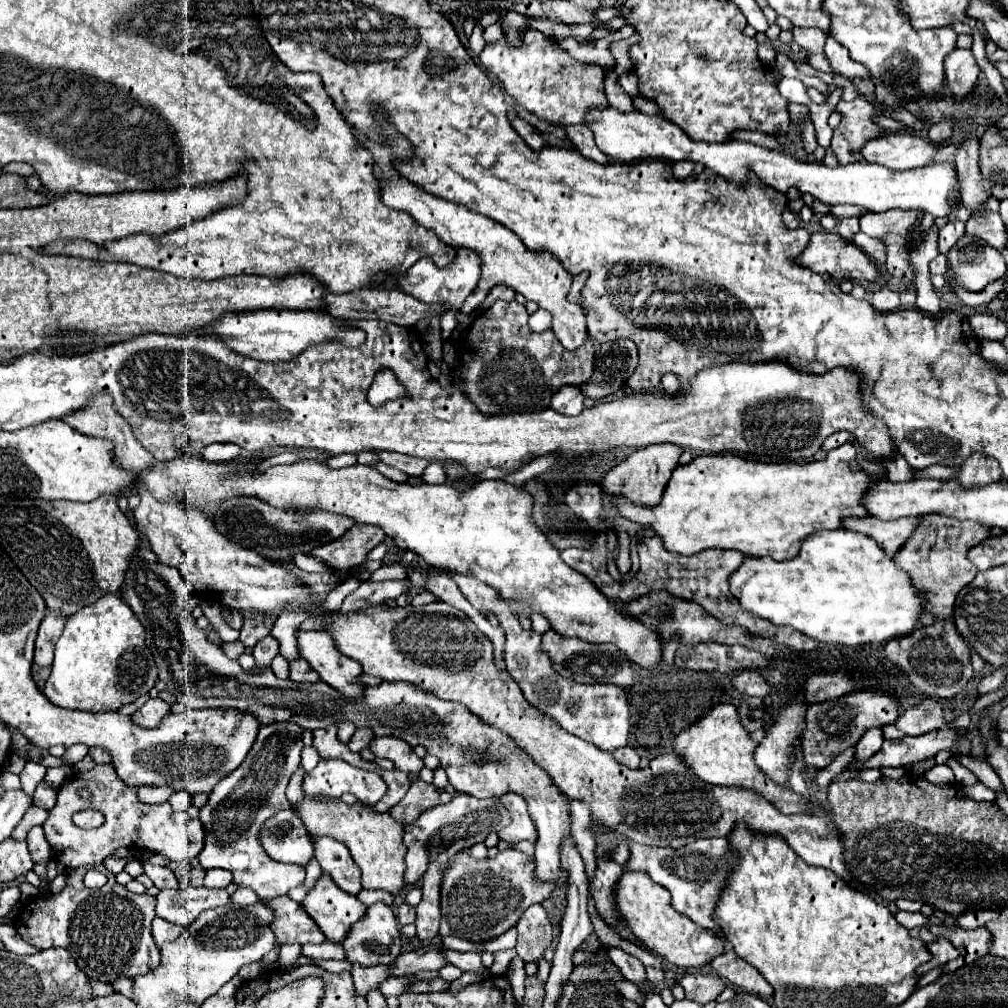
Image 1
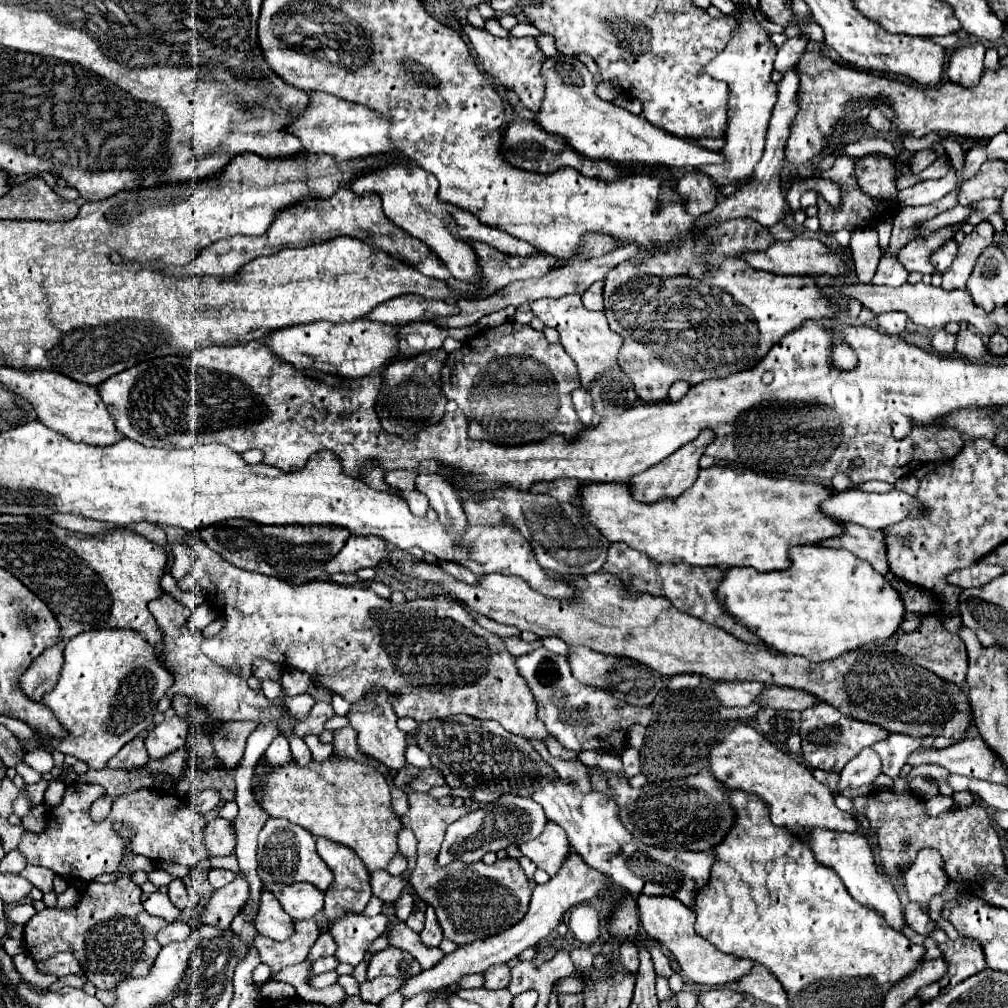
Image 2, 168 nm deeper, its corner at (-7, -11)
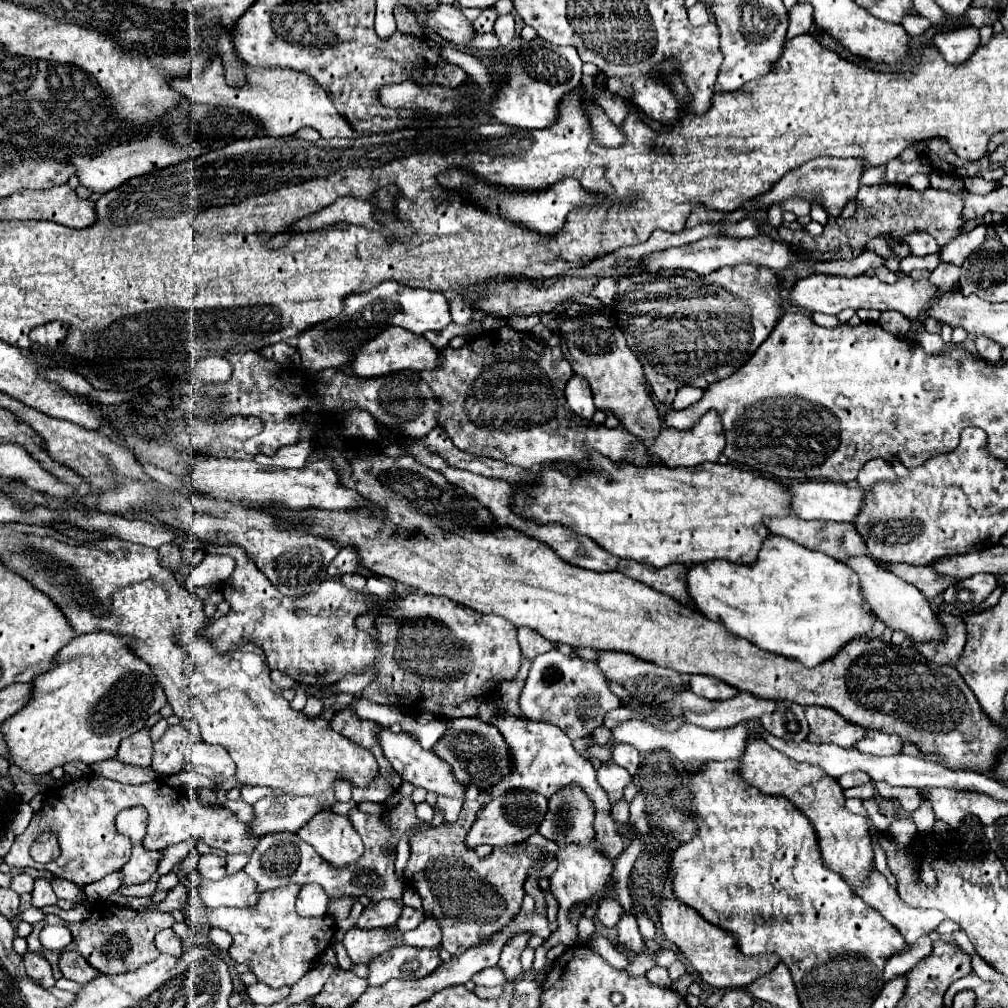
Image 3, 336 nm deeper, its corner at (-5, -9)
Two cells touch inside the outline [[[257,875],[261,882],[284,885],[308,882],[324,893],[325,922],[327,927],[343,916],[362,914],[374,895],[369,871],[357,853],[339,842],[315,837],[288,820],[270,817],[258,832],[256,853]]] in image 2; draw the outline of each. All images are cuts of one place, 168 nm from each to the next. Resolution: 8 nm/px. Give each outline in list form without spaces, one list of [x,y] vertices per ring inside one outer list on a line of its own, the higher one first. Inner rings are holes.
[[[270,817],[258,832],[256,861],[257,875],[264,883],[288,885],[308,882],[324,893],[334,880],[332,870],[317,854],[315,835],[283,818]]]
[[[316,837],[316,851],[320,859],[327,864],[334,875],[331,886],[324,892],[324,907],[322,910],[325,913],[327,927],[331,927],[335,924],[335,921],[341,920],[343,916],[362,914],[367,906],[367,902],[374,895],[371,889],[370,872],[367,871],[363,860],[357,856],[356,852],[344,844],[320,837]]]

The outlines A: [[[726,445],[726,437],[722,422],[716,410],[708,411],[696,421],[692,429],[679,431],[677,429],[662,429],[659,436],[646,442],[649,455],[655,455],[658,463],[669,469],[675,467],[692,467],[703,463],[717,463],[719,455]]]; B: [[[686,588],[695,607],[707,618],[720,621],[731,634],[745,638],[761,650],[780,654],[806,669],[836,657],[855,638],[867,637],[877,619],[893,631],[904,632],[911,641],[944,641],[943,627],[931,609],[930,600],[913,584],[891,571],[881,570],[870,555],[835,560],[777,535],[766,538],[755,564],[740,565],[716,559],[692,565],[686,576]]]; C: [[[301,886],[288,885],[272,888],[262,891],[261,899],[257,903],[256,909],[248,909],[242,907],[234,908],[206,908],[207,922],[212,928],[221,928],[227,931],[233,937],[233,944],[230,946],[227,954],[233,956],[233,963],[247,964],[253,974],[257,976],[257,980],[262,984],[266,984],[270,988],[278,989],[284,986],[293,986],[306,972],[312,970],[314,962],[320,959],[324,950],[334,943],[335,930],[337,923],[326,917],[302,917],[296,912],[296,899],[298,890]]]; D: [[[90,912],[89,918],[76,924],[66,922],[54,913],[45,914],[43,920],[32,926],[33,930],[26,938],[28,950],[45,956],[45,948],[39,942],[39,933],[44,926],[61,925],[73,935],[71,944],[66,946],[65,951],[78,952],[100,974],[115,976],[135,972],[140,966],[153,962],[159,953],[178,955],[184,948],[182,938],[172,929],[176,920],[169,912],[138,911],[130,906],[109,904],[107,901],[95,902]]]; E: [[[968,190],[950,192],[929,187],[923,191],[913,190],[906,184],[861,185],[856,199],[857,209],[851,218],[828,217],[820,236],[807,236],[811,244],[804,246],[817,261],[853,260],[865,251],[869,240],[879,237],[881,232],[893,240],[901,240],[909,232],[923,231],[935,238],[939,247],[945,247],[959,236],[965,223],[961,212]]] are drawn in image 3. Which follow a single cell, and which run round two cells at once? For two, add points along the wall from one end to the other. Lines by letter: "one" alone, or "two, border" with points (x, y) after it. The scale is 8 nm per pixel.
A: one
B: two, border (843, 563), (846, 563), (857, 575), (864, 600), (871, 607), (872, 612), (877, 618)
C: one
D: two, border (171, 928), (161, 929), (154, 936), (154, 946), (159, 952)
E: one

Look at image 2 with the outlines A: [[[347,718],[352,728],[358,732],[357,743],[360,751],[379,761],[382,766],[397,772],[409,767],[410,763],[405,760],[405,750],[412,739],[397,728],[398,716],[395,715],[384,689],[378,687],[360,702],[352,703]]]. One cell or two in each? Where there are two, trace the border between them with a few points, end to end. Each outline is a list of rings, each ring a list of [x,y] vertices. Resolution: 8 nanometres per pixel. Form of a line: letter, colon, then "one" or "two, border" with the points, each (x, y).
A: one

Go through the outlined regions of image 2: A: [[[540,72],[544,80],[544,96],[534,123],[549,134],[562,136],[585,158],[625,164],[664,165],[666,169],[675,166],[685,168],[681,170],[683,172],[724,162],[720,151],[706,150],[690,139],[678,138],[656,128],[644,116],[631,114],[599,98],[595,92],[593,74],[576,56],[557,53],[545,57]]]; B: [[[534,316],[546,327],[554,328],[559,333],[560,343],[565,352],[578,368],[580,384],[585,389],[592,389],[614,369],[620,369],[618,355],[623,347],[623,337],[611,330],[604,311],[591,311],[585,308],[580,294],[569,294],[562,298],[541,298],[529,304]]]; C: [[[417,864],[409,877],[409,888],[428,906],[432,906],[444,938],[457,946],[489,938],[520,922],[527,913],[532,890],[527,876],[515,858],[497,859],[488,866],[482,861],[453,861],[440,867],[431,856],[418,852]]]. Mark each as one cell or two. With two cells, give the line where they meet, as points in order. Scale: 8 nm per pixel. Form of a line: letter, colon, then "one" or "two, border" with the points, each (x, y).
A: one
B: one
C: one

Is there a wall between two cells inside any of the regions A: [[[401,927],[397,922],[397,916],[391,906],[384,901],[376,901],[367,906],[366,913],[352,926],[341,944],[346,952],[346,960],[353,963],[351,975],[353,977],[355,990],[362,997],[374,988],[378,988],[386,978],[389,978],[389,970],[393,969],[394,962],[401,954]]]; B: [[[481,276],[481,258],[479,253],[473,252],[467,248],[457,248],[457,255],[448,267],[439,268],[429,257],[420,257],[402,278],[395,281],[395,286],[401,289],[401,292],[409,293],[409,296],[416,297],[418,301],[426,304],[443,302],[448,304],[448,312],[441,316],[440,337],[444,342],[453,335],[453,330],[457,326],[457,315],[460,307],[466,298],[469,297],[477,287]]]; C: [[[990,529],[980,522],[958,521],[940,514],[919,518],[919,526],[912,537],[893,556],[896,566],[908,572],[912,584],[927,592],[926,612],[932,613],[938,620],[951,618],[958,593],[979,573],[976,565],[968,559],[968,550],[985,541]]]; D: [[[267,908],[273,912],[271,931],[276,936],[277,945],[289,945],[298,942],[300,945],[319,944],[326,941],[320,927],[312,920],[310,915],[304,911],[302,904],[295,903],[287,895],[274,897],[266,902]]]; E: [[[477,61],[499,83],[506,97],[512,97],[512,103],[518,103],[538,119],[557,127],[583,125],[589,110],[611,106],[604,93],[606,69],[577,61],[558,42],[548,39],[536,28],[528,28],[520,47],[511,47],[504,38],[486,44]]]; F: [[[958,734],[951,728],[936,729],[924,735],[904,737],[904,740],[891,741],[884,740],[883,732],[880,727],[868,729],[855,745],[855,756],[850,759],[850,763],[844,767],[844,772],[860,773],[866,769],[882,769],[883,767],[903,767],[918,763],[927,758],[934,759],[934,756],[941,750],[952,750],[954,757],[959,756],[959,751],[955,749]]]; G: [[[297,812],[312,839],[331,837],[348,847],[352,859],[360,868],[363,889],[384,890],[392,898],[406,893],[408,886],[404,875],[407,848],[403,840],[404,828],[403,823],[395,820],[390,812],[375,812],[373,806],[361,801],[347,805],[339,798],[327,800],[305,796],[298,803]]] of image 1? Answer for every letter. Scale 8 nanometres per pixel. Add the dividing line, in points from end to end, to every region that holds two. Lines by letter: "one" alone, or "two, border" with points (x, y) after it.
A: two, border (353, 964), (356, 963), (363, 966), (380, 963), (393, 964)
B: one
C: one
D: one
E: one
F: two, border (884, 740), (880, 749), (866, 759), (858, 759), (854, 756)
G: one

